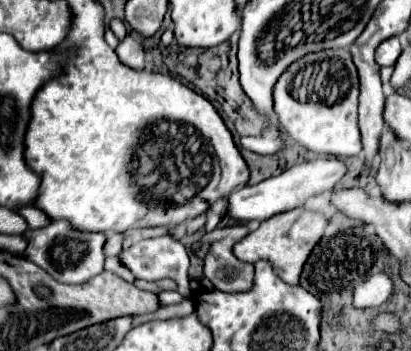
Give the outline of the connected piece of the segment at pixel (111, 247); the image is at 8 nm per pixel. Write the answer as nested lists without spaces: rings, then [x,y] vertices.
[[[110,234],[106,244],[104,244],[104,254],[106,258],[112,258],[112,256],[118,256],[120,250],[122,250],[122,238],[124,234]]]

